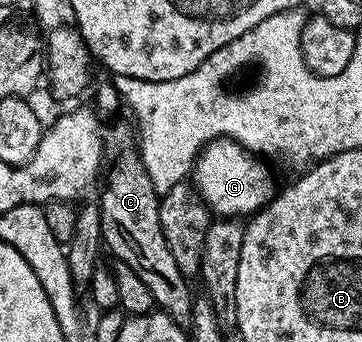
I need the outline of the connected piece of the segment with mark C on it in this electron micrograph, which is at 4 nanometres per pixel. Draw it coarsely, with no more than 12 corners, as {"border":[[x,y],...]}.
{"border":[[117,148],[98,201],[105,248],[180,326],[194,293],[167,248],[139,152]]}

